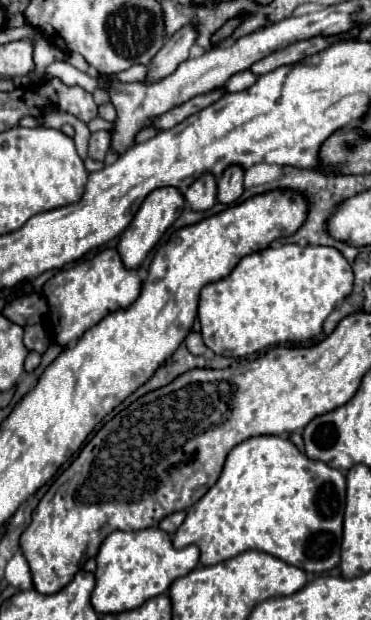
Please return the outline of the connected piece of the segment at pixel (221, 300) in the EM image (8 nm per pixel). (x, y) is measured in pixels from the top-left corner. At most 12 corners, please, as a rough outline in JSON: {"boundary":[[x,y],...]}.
{"boundary":[[329,246],[241,258],[201,290],[203,342],[307,342],[353,288]]}

